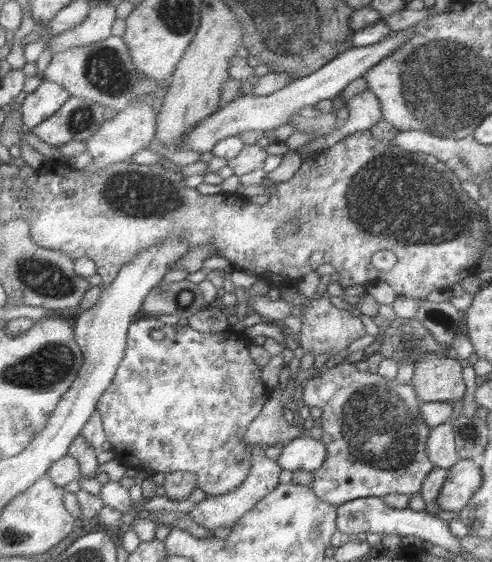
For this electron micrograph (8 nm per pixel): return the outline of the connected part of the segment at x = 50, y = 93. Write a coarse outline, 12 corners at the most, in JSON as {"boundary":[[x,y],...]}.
{"boundary":[[43,79],[23,103],[25,124],[38,128],[64,108],[70,89]]}

